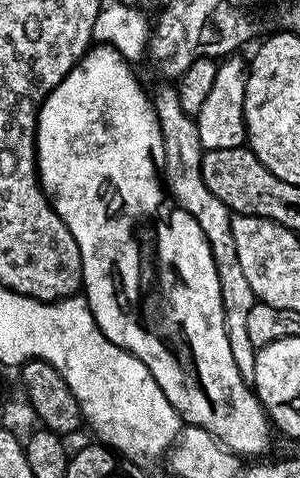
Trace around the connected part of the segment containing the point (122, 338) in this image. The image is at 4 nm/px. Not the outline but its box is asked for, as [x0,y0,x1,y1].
[37,44,270,457]

